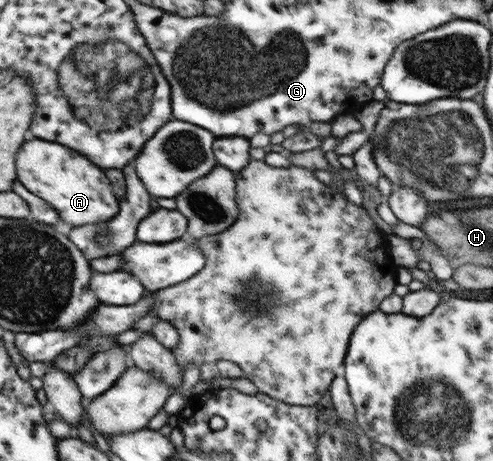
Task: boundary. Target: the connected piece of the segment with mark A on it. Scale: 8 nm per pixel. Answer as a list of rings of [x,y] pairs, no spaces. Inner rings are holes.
[[[32,139],[24,149],[20,149],[18,157],[18,173],[20,181],[38,197],[46,199],[62,217],[62,221],[80,227],[90,223],[110,221],[118,215],[120,203],[112,191],[110,179],[104,169],[94,165],[88,157],[64,147],[60,143],[50,143],[42,139]]]

